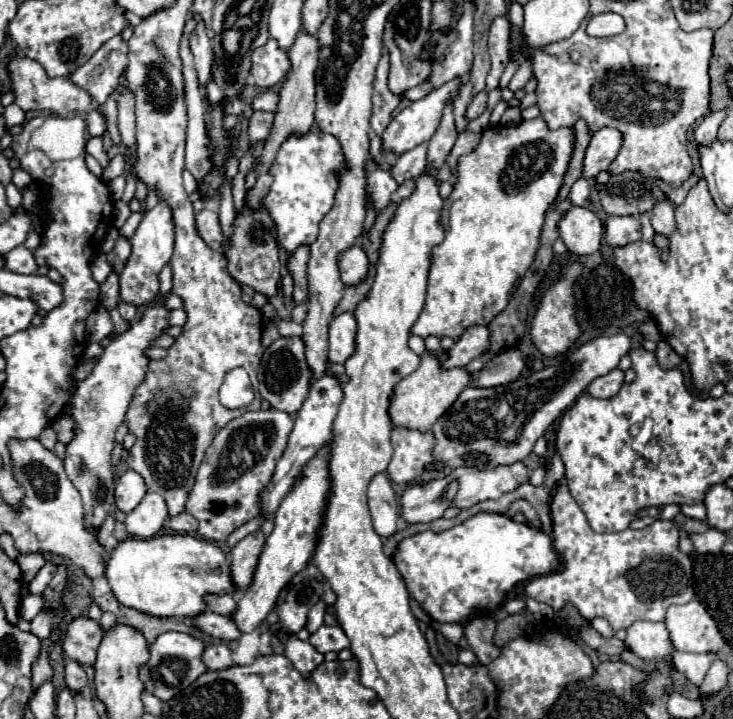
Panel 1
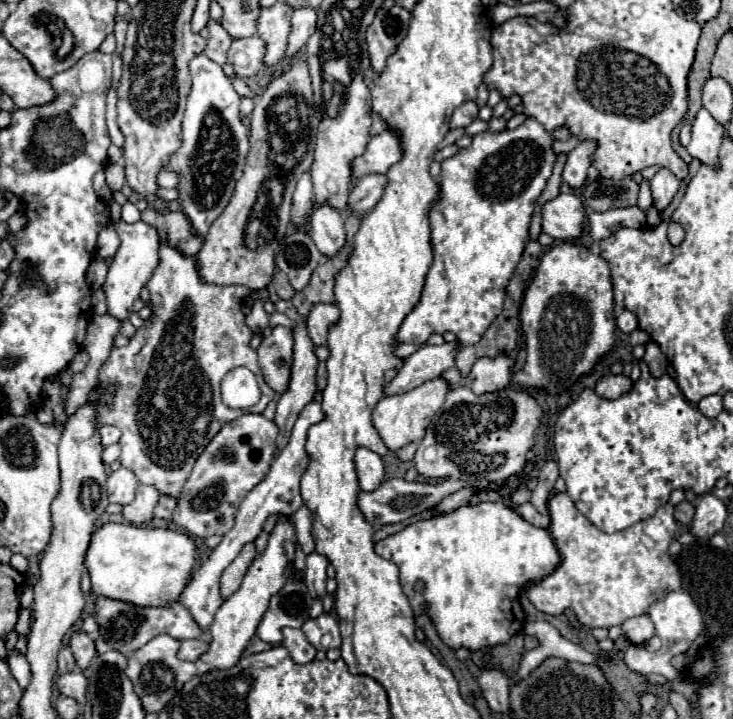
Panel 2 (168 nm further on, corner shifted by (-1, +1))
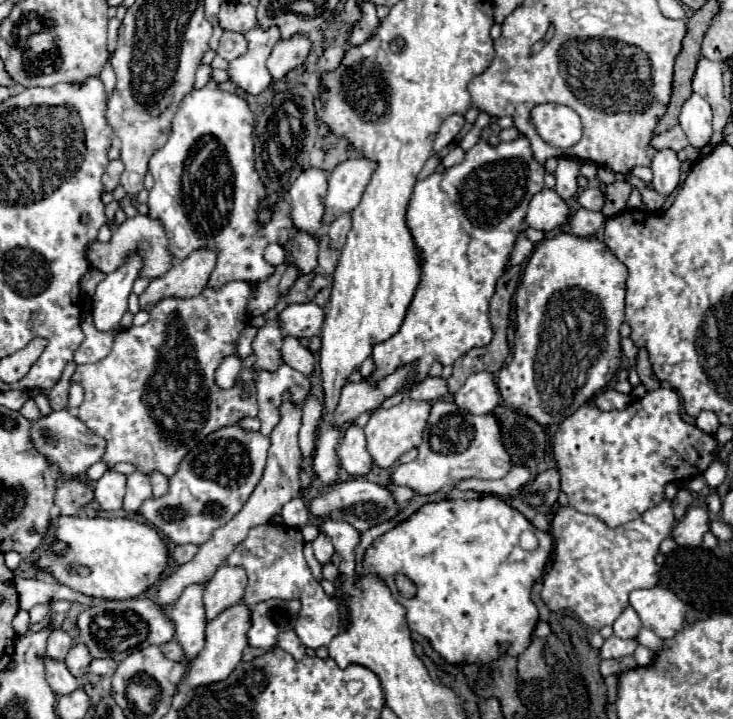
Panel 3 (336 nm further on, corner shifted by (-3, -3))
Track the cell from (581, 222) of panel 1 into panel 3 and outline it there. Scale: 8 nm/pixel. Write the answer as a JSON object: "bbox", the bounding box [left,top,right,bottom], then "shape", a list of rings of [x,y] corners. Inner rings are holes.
{"bbox":[525,189,569,233],"shape":[[[543,189],[529,201],[525,223],[533,229],[549,233],[561,227],[567,221],[567,217],[569,217],[567,203],[553,189]]]}

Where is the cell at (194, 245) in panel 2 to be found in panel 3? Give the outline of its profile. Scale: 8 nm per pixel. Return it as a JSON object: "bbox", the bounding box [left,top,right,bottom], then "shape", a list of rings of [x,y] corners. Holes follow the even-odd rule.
{"bbox":[85,215,173,279],"shape":[[[137,215],[133,219],[127,219],[123,225],[119,225],[113,231],[111,241],[107,241],[107,243],[91,241],[91,243],[87,243],[87,249],[85,249],[89,267],[93,267],[105,275],[119,269],[131,253],[137,253],[143,259],[143,267],[141,267],[139,275],[147,277],[147,279],[165,275],[165,271],[169,271],[173,265],[173,259],[169,259],[169,251],[165,251],[165,231],[161,231],[161,223],[153,223],[153,219],[149,219],[147,215]]]}

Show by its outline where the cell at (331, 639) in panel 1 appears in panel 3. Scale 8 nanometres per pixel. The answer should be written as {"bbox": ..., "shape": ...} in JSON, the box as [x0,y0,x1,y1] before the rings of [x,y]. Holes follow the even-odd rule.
{"bbox":[227,523,343,649],"shape":[[[263,523],[249,531],[249,537],[237,545],[233,555],[229,555],[227,565],[243,567],[247,573],[247,589],[243,603],[253,607],[253,603],[261,603],[267,599],[281,599],[281,601],[299,601],[301,611],[295,619],[295,633],[299,635],[305,647],[317,649],[327,647],[331,639],[341,631],[343,613],[337,597],[327,595],[317,579],[311,575],[311,569],[303,557],[303,537],[299,529],[279,525],[279,523]]]}

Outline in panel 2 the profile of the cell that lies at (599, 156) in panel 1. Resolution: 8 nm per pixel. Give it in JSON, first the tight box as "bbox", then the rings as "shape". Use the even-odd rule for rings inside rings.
{"bbox":[563,141,597,189],"shape":[[[583,141],[579,143],[569,155],[567,155],[567,165],[563,169],[563,181],[569,183],[573,189],[579,189],[585,179],[587,179],[587,171],[593,163],[593,153],[597,151],[597,141]]]}

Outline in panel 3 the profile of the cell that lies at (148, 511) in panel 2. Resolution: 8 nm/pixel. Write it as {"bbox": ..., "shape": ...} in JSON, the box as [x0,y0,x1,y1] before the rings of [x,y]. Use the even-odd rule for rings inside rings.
{"bbox":[123,471,153,513],"shape":[[[133,471],[131,475],[127,475],[127,493],[125,493],[125,499],[123,499],[123,509],[127,513],[137,513],[141,503],[145,499],[149,499],[153,493],[151,493],[151,483],[147,479],[145,473],[141,471]]]}

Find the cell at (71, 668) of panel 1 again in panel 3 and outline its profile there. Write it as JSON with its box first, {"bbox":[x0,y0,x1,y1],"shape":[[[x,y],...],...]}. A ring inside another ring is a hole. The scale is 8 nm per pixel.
{"bbox":[47,627,71,661],"shape":[[[55,627],[47,639],[47,655],[57,661],[63,661],[65,655],[69,653],[69,649],[71,649],[69,633],[65,633],[61,627]]]}

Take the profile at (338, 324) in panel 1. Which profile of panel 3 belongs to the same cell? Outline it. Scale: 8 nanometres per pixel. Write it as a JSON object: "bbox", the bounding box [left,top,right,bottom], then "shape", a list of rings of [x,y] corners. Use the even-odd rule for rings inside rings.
{"bbox":[279,301,325,337],"shape":[[[309,301],[309,303],[297,303],[297,305],[287,305],[281,313],[279,313],[279,323],[281,329],[291,335],[291,337],[315,337],[321,333],[325,321],[325,313],[323,309]]]}

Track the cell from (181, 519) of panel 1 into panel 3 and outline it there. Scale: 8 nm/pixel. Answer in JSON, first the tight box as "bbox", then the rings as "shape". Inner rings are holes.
{"bbox":[149,471,169,497],"shape":[[[151,471],[151,473],[149,473],[149,481],[151,481],[151,487],[153,487],[153,495],[155,495],[155,497],[157,497],[157,495],[165,495],[165,491],[167,491],[167,487],[169,487],[169,481],[167,481],[167,477],[165,477],[163,473]]]}

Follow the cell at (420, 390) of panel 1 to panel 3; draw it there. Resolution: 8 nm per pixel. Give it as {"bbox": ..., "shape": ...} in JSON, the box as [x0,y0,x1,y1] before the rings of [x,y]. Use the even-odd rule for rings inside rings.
{"bbox":[365,399,431,469],"shape":[[[403,399],[399,405],[391,409],[375,409],[371,419],[365,425],[365,437],[367,437],[367,451],[373,459],[373,465],[381,469],[389,469],[399,461],[403,453],[409,449],[417,447],[421,443],[421,431],[425,429],[427,417],[429,417],[429,407],[431,403],[427,401],[413,401],[413,399]]]}

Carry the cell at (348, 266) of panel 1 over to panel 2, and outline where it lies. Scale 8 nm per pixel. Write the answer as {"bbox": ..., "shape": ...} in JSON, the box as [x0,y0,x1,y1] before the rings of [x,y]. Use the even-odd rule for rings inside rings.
{"bbox":[309,207,345,257],"shape":[[[315,207],[309,219],[309,237],[325,257],[333,257],[345,245],[343,215],[331,207]]]}

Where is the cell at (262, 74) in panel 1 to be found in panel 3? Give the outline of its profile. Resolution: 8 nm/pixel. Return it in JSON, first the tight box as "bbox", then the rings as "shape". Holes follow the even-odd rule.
{"bbox":[217,31,245,61],"shape":[[[225,31],[221,37],[221,45],[219,45],[217,55],[221,55],[227,61],[233,61],[243,53],[245,53],[245,37],[241,33]]]}

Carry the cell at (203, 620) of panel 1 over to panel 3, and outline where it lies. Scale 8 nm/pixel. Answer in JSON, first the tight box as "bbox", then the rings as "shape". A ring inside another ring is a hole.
{"bbox":[77,597,173,663],"shape":[[[147,597],[123,601],[95,599],[93,605],[79,613],[77,629],[91,657],[111,657],[117,663],[121,663],[133,651],[145,649],[149,645],[163,645],[173,639],[173,623],[169,623],[169,615],[165,615],[155,601]]]}

